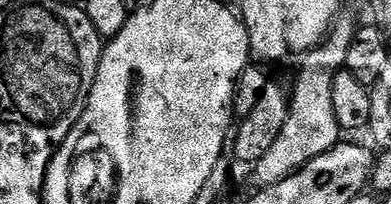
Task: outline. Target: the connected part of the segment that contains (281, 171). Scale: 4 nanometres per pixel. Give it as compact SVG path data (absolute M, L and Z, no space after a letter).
M338 16L324 41L300 58L301 66L297 69L297 78L291 84L287 123L283 123L283 131L279 131L279 139L275 139L267 155L263 155L263 159L252 166L254 186L264 187L279 183L342 140L343 130L339 119L335 119L331 87L335 87L337 72L345 68L347 47L351 47L351 39L358 28L351 18L345 16Z

